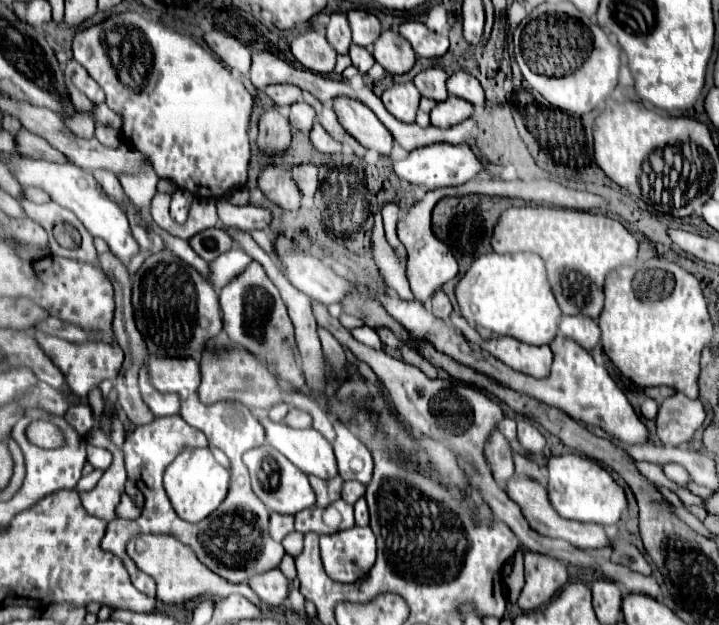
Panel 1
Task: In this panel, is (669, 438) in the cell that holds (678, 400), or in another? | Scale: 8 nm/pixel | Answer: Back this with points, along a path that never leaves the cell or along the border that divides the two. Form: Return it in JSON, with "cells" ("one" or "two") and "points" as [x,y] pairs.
{"cells":"one","points":[[672,420]]}

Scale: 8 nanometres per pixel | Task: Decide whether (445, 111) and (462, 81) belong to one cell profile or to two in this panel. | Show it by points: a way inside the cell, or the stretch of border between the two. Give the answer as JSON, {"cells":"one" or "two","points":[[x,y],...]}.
{"cells":"two","points":[[449,95],[458,96],[458,98],[463,98],[464,100],[467,100],[468,102],[470,102],[471,105],[475,106],[477,112]]}

